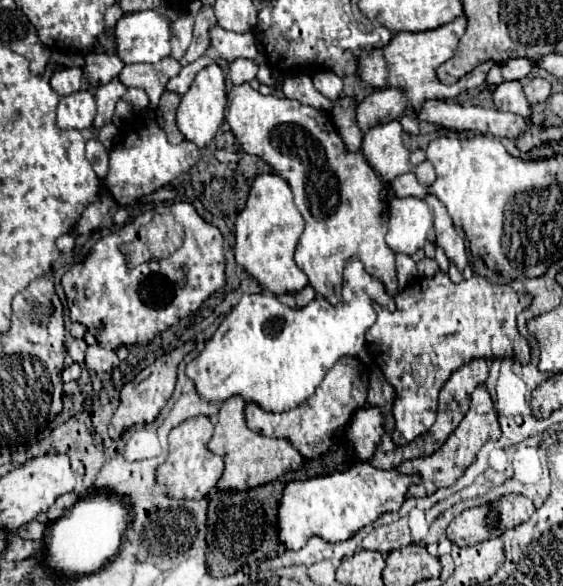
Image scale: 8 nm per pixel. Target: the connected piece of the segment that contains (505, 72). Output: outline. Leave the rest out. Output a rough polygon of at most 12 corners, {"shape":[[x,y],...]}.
{"shape":[[509,60],[501,66],[505,80],[521,80],[531,72],[533,62]]}

